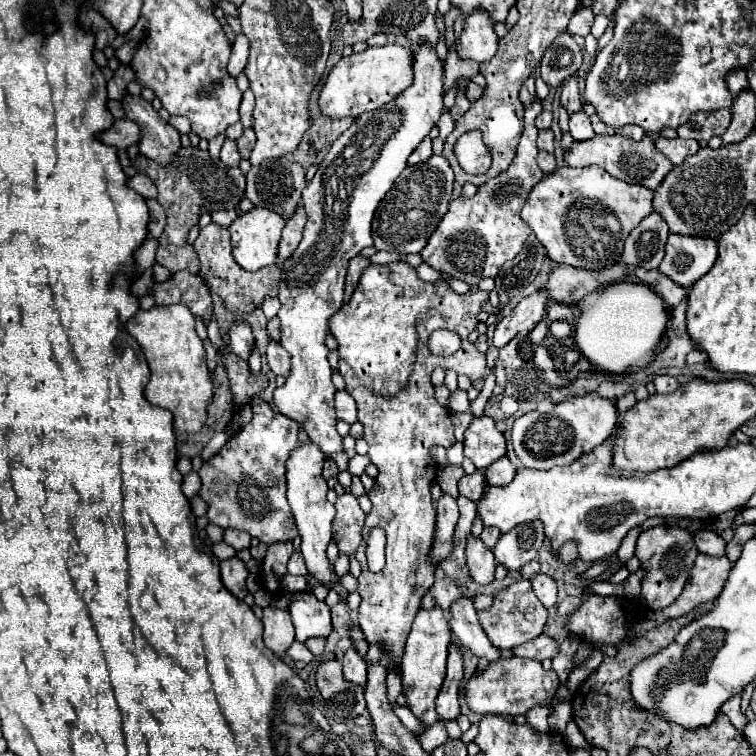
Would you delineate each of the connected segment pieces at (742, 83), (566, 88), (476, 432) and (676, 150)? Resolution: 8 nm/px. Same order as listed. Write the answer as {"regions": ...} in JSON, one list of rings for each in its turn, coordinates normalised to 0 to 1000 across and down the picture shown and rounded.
{"regions":[[[[975,90],[975,93],[967,93],[959,103],[962,108],[962,116],[970,127],[975,127],[980,119],[991,116],[991,108],[988,108],[988,101],[985,101],[985,93],[983,90]]],[[[755,101],[753,106],[747,106],[739,135],[742,135],[742,140],[750,146],[753,153],[763,151],[763,148],[771,143],[769,127],[766,127],[766,116],[763,116],[763,101]]],[[[644,550],[628,553],[615,569],[615,603],[634,619],[644,619],[655,608],[668,603],[668,579],[655,566],[655,558]]],[[[872,183],[866,188],[869,198],[877,201],[893,220],[901,217],[909,206],[919,204],[925,198],[925,190],[922,185],[906,185],[906,183],[893,183],[893,185],[885,185],[885,183]]]]}

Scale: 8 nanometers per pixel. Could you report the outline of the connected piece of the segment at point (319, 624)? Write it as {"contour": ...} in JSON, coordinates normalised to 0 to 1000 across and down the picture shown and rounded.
{"contour":[[[403,780],[390,783],[390,791],[382,796],[380,807],[382,807],[385,823],[390,828],[390,847],[403,849],[411,841],[427,841],[430,844],[438,836],[438,810],[435,810],[435,802],[430,796],[422,796],[409,783],[403,783]]]}

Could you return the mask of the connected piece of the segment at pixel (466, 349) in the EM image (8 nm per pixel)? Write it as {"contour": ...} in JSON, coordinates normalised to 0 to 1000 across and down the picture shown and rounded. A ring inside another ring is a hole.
{"contour":[[[533,344],[501,352],[491,349],[478,362],[475,376],[462,399],[451,405],[451,410],[435,423],[435,442],[448,455],[448,492],[456,503],[456,516],[472,532],[472,556],[480,561],[480,579],[488,587],[485,603],[499,616],[501,630],[496,632],[496,643],[485,651],[488,661],[493,664],[493,675],[483,685],[480,704],[488,706],[493,696],[504,696],[512,704],[512,746],[504,757],[491,759],[485,751],[483,738],[483,714],[472,725],[470,738],[478,743],[478,762],[472,765],[472,783],[478,788],[475,799],[475,831],[483,839],[488,852],[504,849],[509,860],[520,862],[520,876],[528,878],[530,873],[530,854],[536,854],[536,839],[541,839],[541,828],[554,810],[557,791],[570,778],[575,767],[575,749],[567,743],[567,728],[573,717],[575,701],[575,672],[567,651],[567,638],[578,630],[578,614],[570,606],[573,590],[599,590],[599,561],[595,545],[575,529],[573,511],[570,511],[570,492],[583,484],[589,489],[602,489],[604,495],[620,497],[626,505],[642,497],[642,468],[636,468],[618,444],[634,429],[634,413],[639,410],[636,402],[647,399],[647,386],[618,386],[602,389],[586,370],[578,373],[560,373],[552,368],[549,354],[536,349]],[[591,434],[607,442],[610,460],[597,471],[573,471],[565,460],[565,447],[573,437]]]}

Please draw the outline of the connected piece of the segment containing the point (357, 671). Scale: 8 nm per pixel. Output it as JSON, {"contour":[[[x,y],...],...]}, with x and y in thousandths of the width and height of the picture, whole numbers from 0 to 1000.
{"contour":[[[462,857],[454,868],[454,894],[456,894],[456,899],[462,899],[472,907],[483,907],[483,902],[485,902],[483,876],[480,876],[480,870],[475,870],[470,857]]]}

